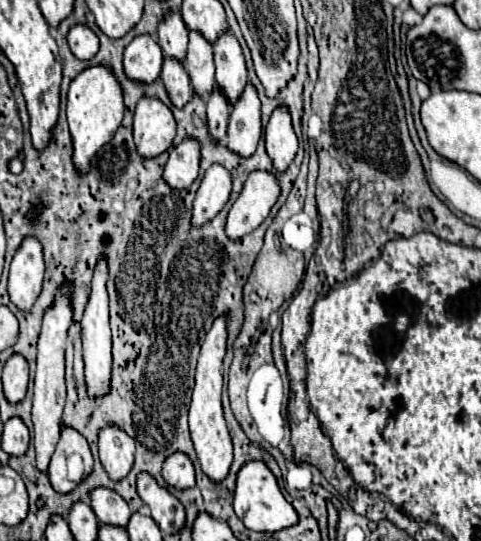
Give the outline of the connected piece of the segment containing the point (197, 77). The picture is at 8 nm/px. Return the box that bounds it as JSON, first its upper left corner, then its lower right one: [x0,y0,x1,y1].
[183,31,215,99]

